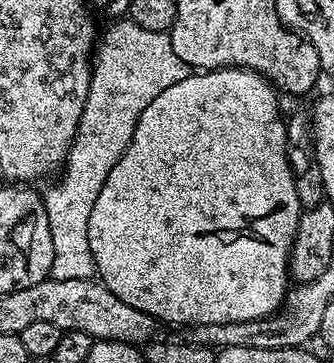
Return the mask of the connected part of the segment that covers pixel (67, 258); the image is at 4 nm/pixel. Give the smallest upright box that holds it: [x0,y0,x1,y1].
[42,17,189,280]

